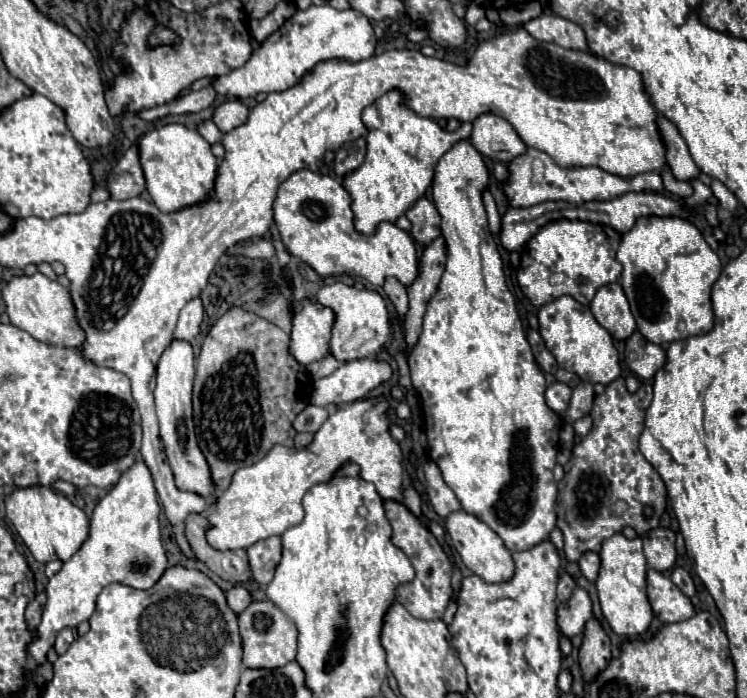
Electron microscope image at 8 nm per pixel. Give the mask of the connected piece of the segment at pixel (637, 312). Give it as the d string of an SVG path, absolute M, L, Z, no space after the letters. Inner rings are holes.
M656 215L640 217L640 219L636 219L634 227L622 235L616 259L622 265L620 285L628 297L638 331L648 341L666 345L674 339L682 339L688 335L700 335L700 333L706 333L712 329L714 313L712 313L710 291L722 271L722 263L718 255L708 247L702 233L698 231L698 227L692 221L688 221L684 217L656 217ZM680 319L686 321L684 333L678 331Z

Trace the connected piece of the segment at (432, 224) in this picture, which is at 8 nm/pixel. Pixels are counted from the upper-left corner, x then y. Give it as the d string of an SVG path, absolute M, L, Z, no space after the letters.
M426 197L418 199L416 205L412 209L408 209L406 217L412 223L412 237L416 243L420 243L422 247L428 247L438 235L440 235L440 217L438 211L434 209L432 201L428 201Z

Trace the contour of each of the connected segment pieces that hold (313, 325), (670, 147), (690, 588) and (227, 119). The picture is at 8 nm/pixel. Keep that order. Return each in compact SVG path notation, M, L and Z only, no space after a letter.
M306 299L302 301L302 309L298 311L298 305L296 305L296 311L292 315L292 333L290 333L290 349L292 349L292 355L298 363L302 365L308 365L308 363L314 363L314 361L320 361L322 357L330 355L330 347L328 347L328 339L330 339L330 329L332 329L332 323L334 323L334 313L322 305L318 305L316 301L312 299Z
M656 115L656 123L660 129L662 143L666 145L666 159L668 159L668 165L670 165L674 177L682 179L682 181L690 181L690 179L698 177L700 169L694 165L694 161L688 153L688 147L684 143L682 135L678 133L678 129L674 127L674 123L670 123L662 115Z
M676 567L676 569L672 571L672 581L682 589L682 593L686 593L688 597L694 597L696 587L694 587L694 581L692 581L692 577L688 575L688 571L686 571L686 569Z
M226 101L214 109L212 121L222 133L232 131L234 127L242 125L248 119L248 107L242 101Z

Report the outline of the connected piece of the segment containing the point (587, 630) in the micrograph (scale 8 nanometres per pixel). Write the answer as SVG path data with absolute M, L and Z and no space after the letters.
M590 619L584 627L584 641L580 645L580 667L584 681L592 681L610 663L610 637L598 619Z

